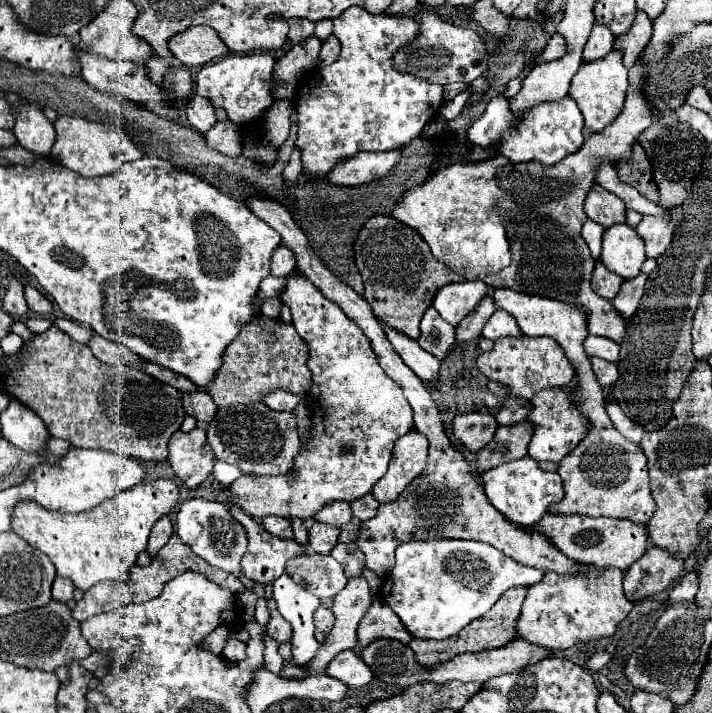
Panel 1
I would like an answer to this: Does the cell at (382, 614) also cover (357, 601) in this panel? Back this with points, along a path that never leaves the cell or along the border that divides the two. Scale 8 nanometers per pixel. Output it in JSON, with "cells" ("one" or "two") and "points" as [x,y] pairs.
{"cells":"two","points":[[354,650],[354,647],[358,646],[357,630],[360,621],[372,606],[374,597]]}

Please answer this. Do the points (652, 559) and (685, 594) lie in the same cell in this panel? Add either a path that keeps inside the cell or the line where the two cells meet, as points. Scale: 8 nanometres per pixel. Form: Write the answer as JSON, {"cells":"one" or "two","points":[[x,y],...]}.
{"cells":"two","points":[[670,590],[672,590],[682,580],[682,577],[685,575],[685,572],[687,572],[689,568]]}

